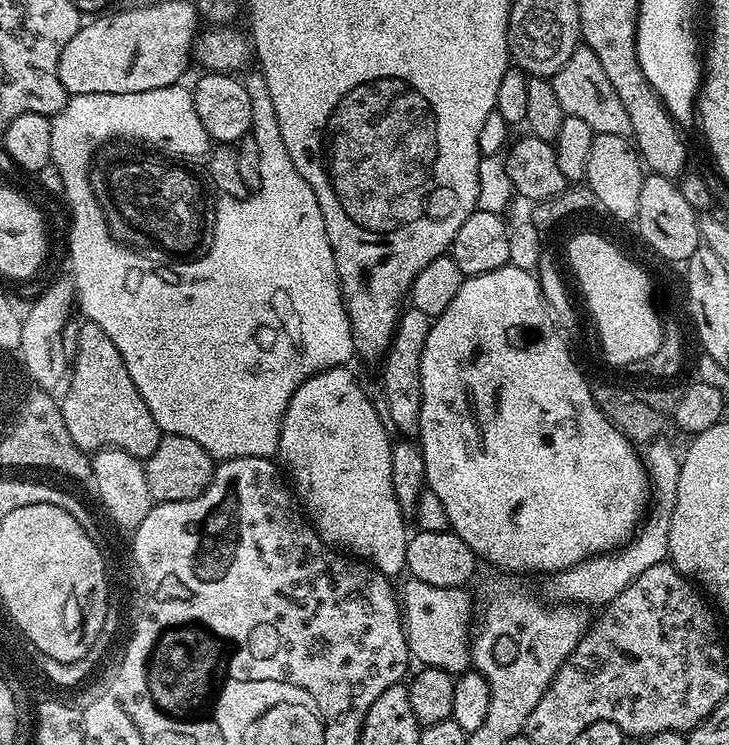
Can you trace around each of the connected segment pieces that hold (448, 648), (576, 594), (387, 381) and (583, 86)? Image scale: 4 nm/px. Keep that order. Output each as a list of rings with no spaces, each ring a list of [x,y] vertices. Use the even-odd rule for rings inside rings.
[[[411,578],[405,579],[404,589],[398,592],[398,599],[402,605],[402,619],[404,622],[404,637],[408,640],[408,651],[417,665],[426,668],[446,670],[459,674],[470,664],[470,629],[474,624],[474,608],[472,612],[472,596],[467,587],[443,588],[430,586],[430,582],[422,582]]]
[[[649,443],[642,452],[651,492],[646,519],[639,525],[638,531],[627,544],[623,544],[614,552],[589,556],[580,564],[568,567],[564,572],[551,573],[545,579],[548,580],[542,593],[545,601],[577,606],[589,606],[588,604],[603,606],[618,598],[618,594],[622,594],[622,590],[626,590],[626,586],[630,586],[630,582],[634,582],[634,578],[638,578],[642,570],[648,570],[650,566],[668,560],[670,518],[674,518],[674,502],[678,502],[680,456],[670,445],[658,443]]]
[[[409,307],[401,311],[396,322],[396,333],[392,335],[392,345],[382,357],[384,364],[384,404],[389,421],[396,423],[399,435],[412,438],[420,431],[420,407],[422,406],[422,350],[426,346],[426,334],[430,334],[432,320],[422,314],[422,310]],[[388,407],[388,412],[387,408]]]
[[[578,47],[566,61],[566,66],[550,77],[554,86],[554,95],[562,106],[565,116],[573,116],[590,125],[590,130],[597,134],[618,134],[628,138],[632,135],[630,117],[622,107],[618,94],[614,94],[614,86],[610,86],[610,78],[606,78],[606,70],[602,70],[602,62],[598,62],[594,50]]]

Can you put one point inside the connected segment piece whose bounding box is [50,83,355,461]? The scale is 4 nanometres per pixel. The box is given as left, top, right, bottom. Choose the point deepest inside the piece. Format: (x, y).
(217, 360)

